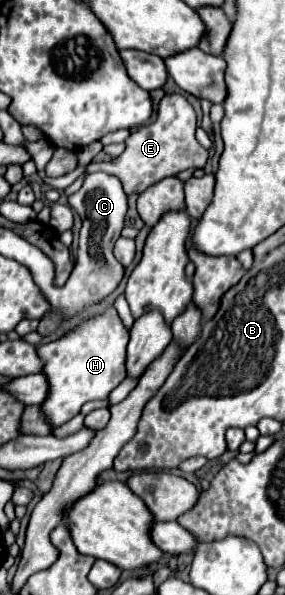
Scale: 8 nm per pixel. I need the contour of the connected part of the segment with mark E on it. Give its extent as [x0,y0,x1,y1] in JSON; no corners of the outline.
[87,95,209,195]

